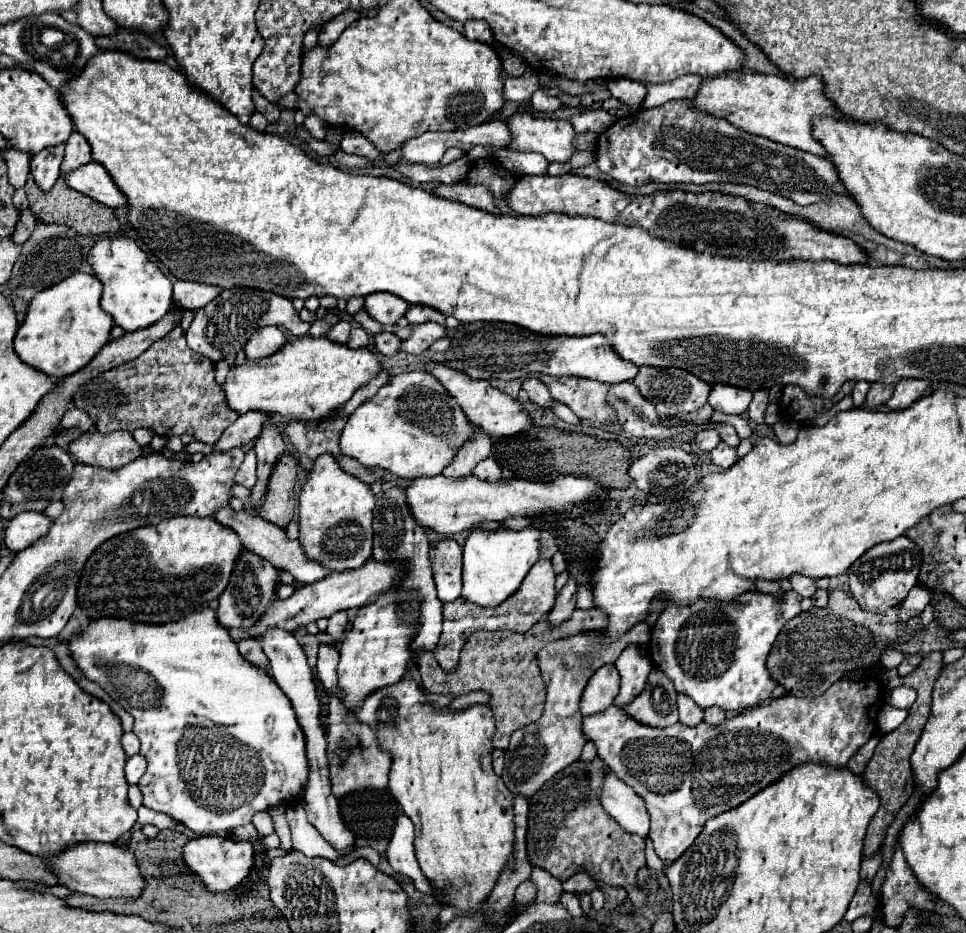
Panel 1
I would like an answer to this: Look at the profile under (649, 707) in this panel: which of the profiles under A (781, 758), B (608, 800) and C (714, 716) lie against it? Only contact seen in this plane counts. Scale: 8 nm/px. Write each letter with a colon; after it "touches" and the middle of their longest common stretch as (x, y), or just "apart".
A: touches (646, 725)
B: apart
C: apart

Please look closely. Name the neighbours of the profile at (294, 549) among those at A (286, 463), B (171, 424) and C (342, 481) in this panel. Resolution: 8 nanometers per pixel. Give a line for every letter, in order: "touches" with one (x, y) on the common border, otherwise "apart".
A: touches (270, 522)
B: apart
C: touches (310, 559)

